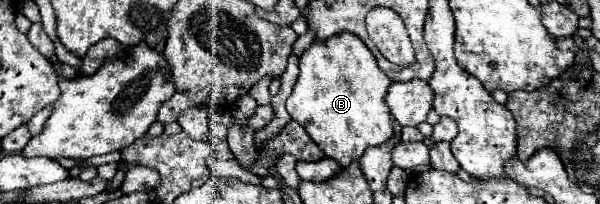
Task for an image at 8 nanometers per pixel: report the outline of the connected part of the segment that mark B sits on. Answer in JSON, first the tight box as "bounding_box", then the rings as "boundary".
{"bounding_box":[286,32,394,168],"boundary":[[[346,32],[324,42],[314,42],[300,56],[300,76],[286,100],[286,110],[292,120],[306,128],[328,158],[346,168],[366,148],[380,146],[394,136],[392,114],[384,104],[390,84],[392,80],[382,74],[364,42]]]}

